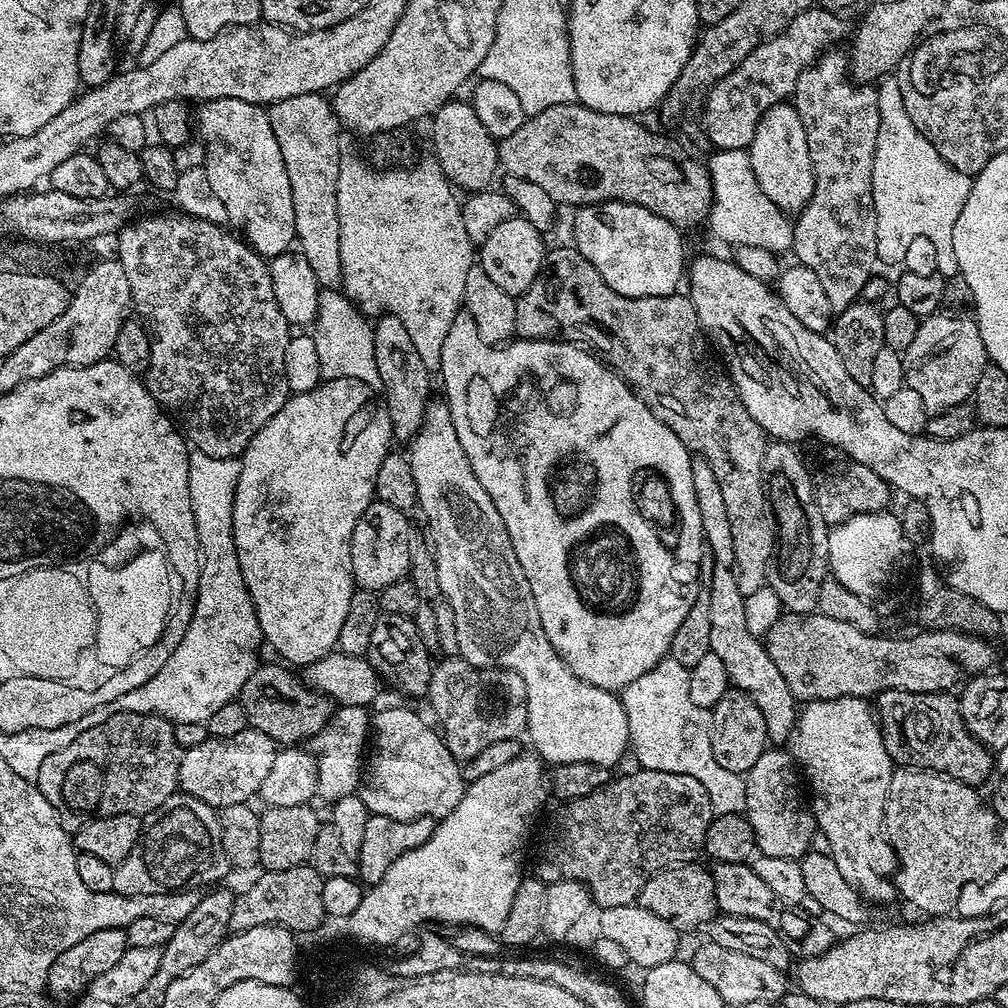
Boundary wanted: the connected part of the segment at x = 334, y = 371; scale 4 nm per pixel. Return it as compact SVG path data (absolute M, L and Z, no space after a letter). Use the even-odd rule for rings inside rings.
M325 288L317 298L317 314L310 328L311 338L314 340L315 349L318 350L318 363L321 366L321 374L324 380L334 378L354 378L358 382L368 384L374 389L381 387L380 375L378 374L378 362L374 348L373 325L368 324L369 317L361 312L351 300L341 291Z

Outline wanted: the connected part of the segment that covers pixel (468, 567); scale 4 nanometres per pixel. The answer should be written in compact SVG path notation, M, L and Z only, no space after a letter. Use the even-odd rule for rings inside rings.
M429 399L424 426L420 435L410 441L410 448L412 452L407 453L407 458L414 470L414 482L418 486L418 508L419 511L424 511L428 528L432 531L430 544L437 562L440 595L450 602L454 610L459 659L476 668L509 668L524 679L528 695L526 736L527 739L532 739L532 744L536 747L533 748L535 755L541 760L552 766L590 762L609 770L615 769L615 764L623 758L624 752L626 756L630 748L626 710L617 693L582 682L582 678L575 676L564 665L554 646L550 646L550 638L546 638L546 630L542 630L542 618L538 614L530 582L526 582L526 574L522 574L522 562L518 562L518 554L514 554L506 522L502 522L502 514L498 514L494 502L490 502L490 494L482 490L482 482L478 482L478 477L470 466L470 458L466 458L462 442L458 442L447 400Z

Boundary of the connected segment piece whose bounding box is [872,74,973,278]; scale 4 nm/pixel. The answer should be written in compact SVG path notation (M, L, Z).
M899 75L883 77L876 88L878 98L878 142L874 150L872 197L878 230L877 261L899 265L906 258L906 246L914 238L930 238L938 250L937 273L945 278L957 275L954 258L954 222L970 198L973 177L954 170L934 150L932 143L910 122L902 102Z

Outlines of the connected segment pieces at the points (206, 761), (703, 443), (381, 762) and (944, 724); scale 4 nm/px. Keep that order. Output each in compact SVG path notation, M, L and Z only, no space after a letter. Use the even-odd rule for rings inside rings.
M249 727L242 734L234 734L234 738L210 738L198 746L183 749L176 783L185 797L200 800L213 810L246 804L253 799L251 796L259 793L263 779L270 774L270 766L274 766L277 751L278 745L273 740Z
M567 247L556 248L553 252L551 249L547 253L540 276L518 297L516 336L522 340L561 340L591 350L631 386L633 394L663 424L678 434L689 452L710 462L710 470L714 470L722 490L726 515L730 517L738 590L742 590L744 597L753 594L768 584L768 574L776 555L776 519L768 504L762 474L762 458L769 446L769 437L762 426L750 418L750 410L742 406L742 398L732 383L732 377L728 375L727 367L717 359L710 347L691 296L623 296L606 286L602 274L598 274L598 270L594 270L594 266L582 258L576 247Z
M407 706L381 708L371 717L370 747L358 789L371 815L395 820L432 816L439 822L462 802L466 781L461 765L445 746L443 736L429 724Z
M886 690L875 697L874 708L893 765L946 772L955 780L973 786L980 786L988 775L993 775L993 753L970 734L960 713L959 699L951 691Z

